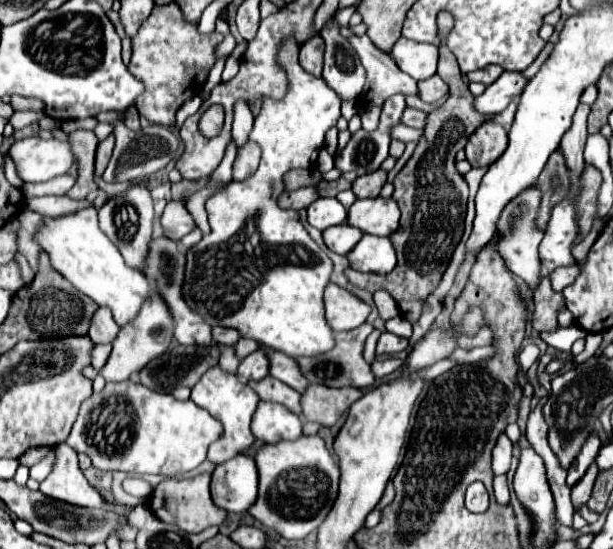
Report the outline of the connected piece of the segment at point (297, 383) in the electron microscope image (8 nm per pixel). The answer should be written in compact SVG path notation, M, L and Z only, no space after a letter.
M261 346L261 348L265 350L265 354L269 358L269 374L275 376L277 380L285 382L293 390L305 392L309 382L305 380L305 376L301 376L301 370L297 368L297 362L291 356L281 354L281 352L273 350L273 348L267 348L267 346Z

